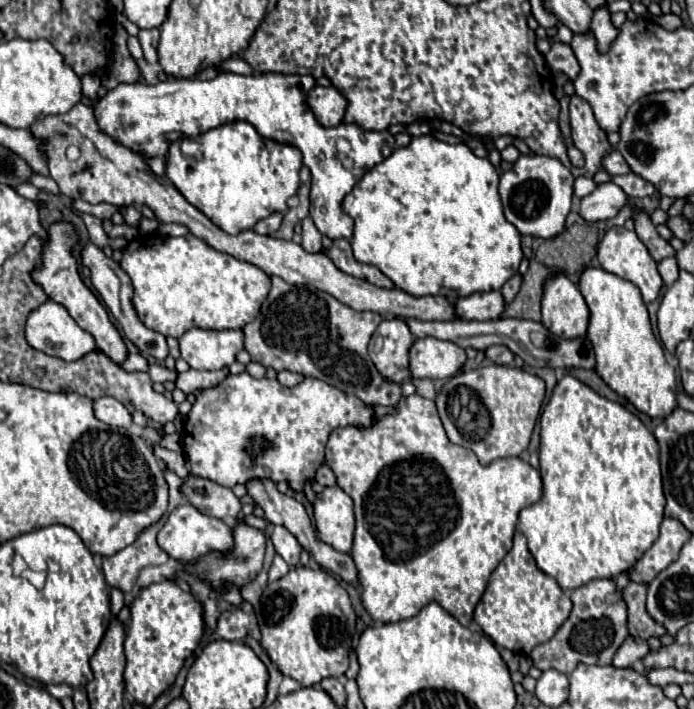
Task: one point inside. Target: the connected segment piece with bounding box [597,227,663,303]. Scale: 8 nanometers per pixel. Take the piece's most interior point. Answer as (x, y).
(621, 252)

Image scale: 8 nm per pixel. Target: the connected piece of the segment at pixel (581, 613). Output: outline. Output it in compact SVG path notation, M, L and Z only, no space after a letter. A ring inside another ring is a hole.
M597 579L575 589L571 593L573 611L569 619L559 627L553 639L541 643L531 651L533 665L541 671L557 669L561 673L571 673L579 663L587 665L611 665L613 655L629 637L627 629L627 603L621 589L617 589L613 579Z

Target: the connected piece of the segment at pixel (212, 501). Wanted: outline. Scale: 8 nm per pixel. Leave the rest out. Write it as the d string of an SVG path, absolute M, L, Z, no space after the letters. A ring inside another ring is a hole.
M189 477L189 481L185 485L181 485L181 491L205 515L229 521L241 513L239 497L231 489L227 489L219 483L211 483L209 479Z

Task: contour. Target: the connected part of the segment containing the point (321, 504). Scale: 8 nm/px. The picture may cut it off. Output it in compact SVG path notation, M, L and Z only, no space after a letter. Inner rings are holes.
M325 487L317 495L313 511L319 539L341 553L349 553L355 531L351 497L339 487Z

